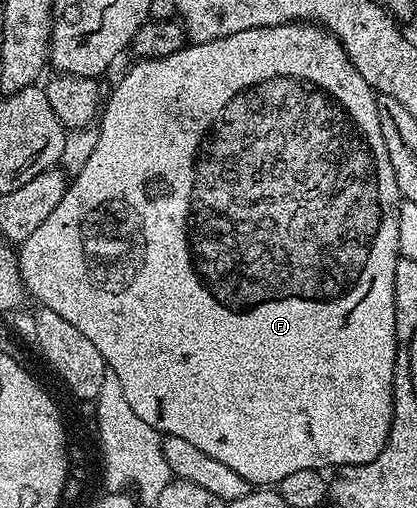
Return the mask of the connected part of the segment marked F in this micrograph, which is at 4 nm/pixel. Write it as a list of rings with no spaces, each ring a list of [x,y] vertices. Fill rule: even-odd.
[[[289,22],[283,26],[261,26],[255,30],[236,32],[227,38],[212,40],[211,42],[195,42],[182,47],[180,52],[172,52],[172,56],[163,58],[143,58],[133,63],[135,66],[119,80],[114,91],[109,91],[104,102],[104,109],[97,123],[98,139],[96,148],[92,152],[92,160],[80,168],[78,174],[69,179],[64,200],[56,204],[56,209],[20,244],[17,251],[18,267],[22,273],[22,285],[25,293],[30,294],[38,304],[52,308],[52,312],[64,316],[68,324],[73,324],[96,344],[100,356],[104,356],[106,369],[120,380],[120,388],[124,388],[124,397],[132,412],[144,420],[159,435],[180,436],[180,440],[189,440],[196,444],[208,456],[228,464],[244,480],[248,480],[255,487],[266,488],[284,480],[291,472],[300,472],[300,468],[322,470],[331,466],[359,466],[365,462],[376,460],[386,446],[390,435],[390,421],[392,420],[392,372],[396,360],[396,312],[394,311],[394,289],[392,276],[400,257],[398,253],[398,207],[400,195],[396,176],[392,172],[392,164],[388,160],[388,148],[384,148],[384,132],[380,132],[380,116],[376,116],[378,99],[374,89],[366,83],[364,76],[356,72],[352,60],[344,52],[342,43],[329,30],[305,22]]]

